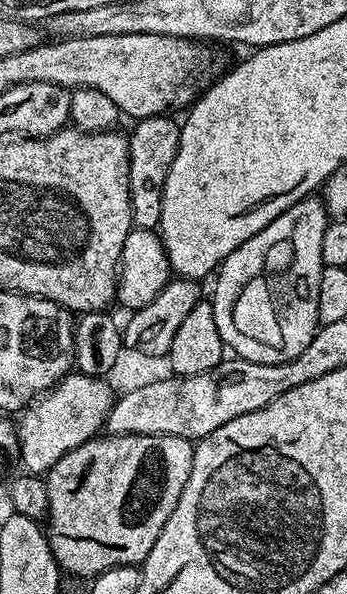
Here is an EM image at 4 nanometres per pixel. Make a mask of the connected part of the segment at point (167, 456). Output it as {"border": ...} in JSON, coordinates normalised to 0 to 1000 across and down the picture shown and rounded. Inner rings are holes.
{"border":[[[288,731],[179,768],[130,798],[130,894],[173,958],[216,970],[271,973],[337,953],[409,951],[429,926],[441,926],[441,912],[452,912],[452,899],[464,899],[476,879],[487,879],[522,825],[533,825],[533,811],[545,811],[559,763],[553,742],[519,734]]]}

